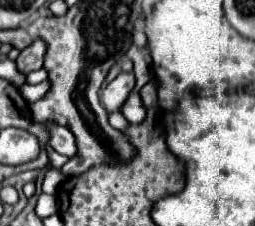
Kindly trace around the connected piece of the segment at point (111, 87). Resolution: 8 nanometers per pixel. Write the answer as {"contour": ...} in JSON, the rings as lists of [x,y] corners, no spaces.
{"contour":[[[121,72],[115,80],[111,80],[105,88],[103,88],[103,106],[107,112],[115,112],[123,106],[123,102],[127,100],[127,96],[131,94],[135,86],[135,74],[133,72]]]}

